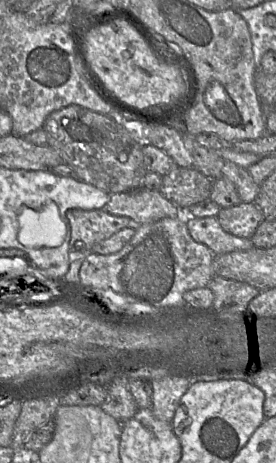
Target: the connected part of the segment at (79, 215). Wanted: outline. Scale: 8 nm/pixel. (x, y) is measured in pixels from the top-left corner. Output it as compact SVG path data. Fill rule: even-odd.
M70 209L66 212L70 227L69 250L75 253L91 254L91 248L111 237L116 232L134 225L125 216L115 216L105 209Z

